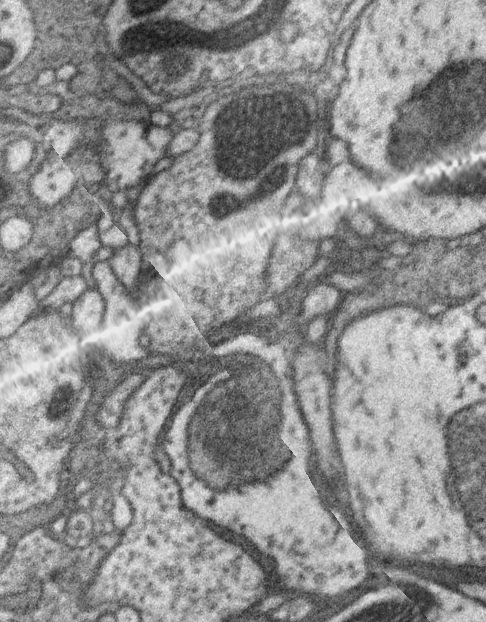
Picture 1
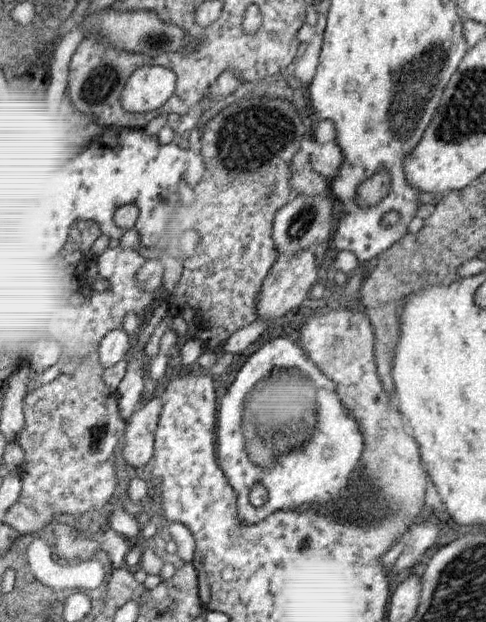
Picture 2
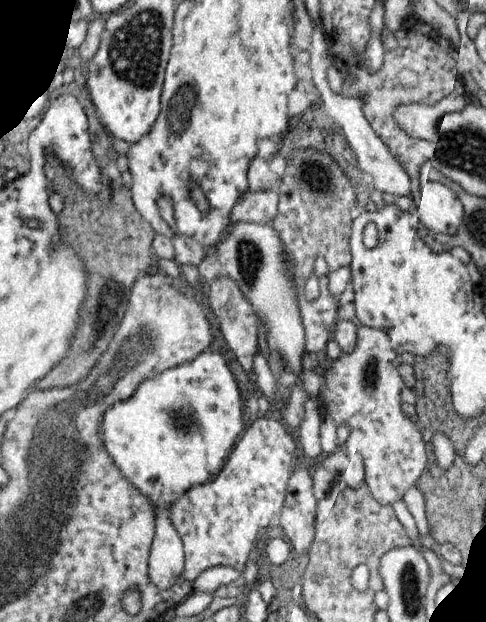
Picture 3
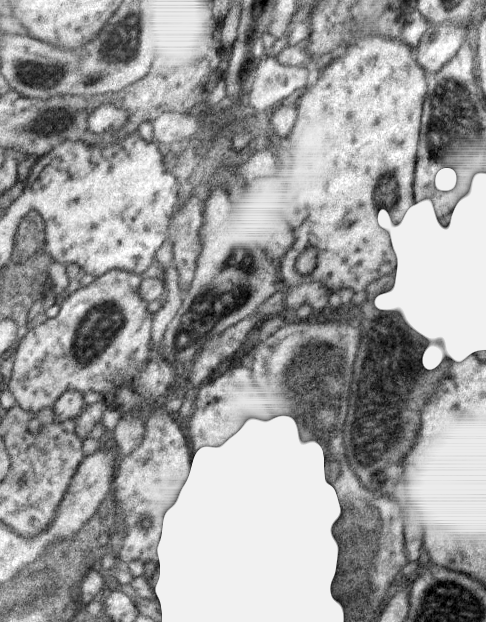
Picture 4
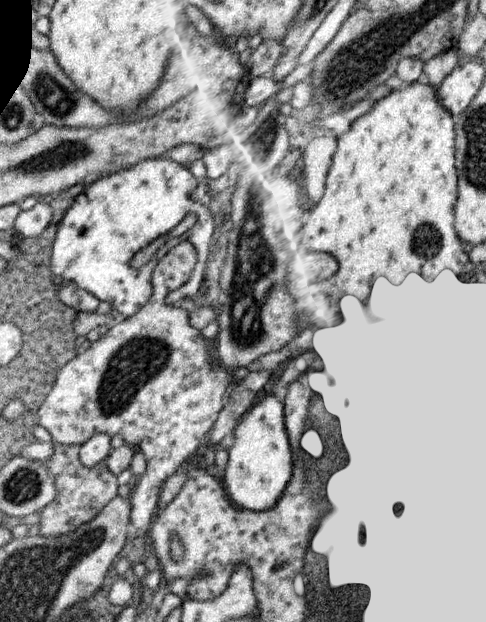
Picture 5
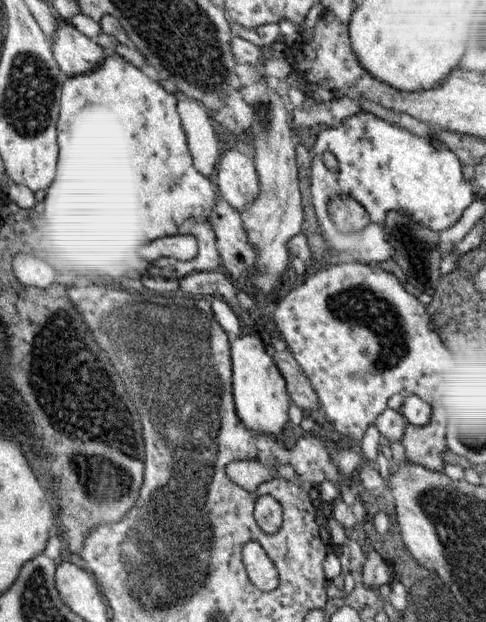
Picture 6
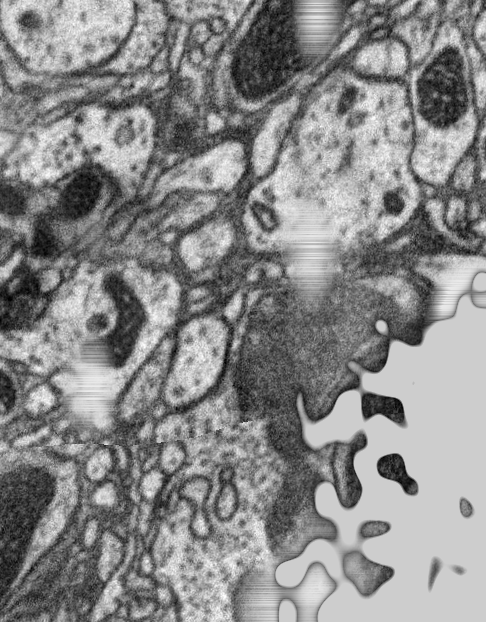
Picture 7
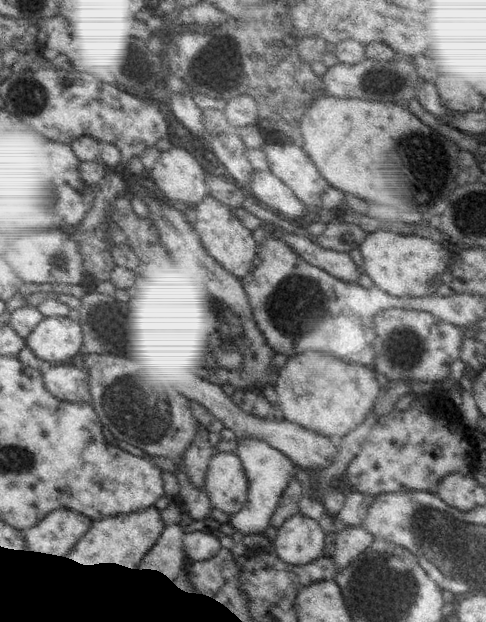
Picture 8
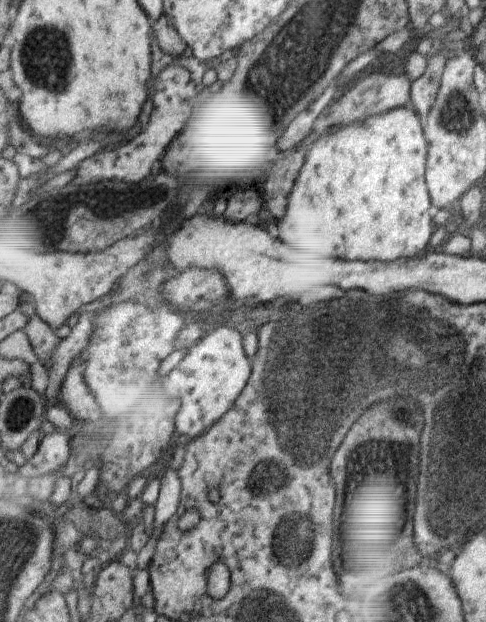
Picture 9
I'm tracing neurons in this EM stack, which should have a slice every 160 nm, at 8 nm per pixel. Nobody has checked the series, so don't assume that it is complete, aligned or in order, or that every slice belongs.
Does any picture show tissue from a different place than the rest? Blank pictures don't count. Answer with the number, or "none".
8

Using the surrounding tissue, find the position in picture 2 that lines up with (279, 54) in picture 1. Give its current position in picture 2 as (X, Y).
(250, 53)

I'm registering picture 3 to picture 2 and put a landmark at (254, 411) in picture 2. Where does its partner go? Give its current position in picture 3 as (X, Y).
(202, 427)

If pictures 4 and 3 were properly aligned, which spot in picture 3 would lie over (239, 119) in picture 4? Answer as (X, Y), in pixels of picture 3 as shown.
(335, 131)

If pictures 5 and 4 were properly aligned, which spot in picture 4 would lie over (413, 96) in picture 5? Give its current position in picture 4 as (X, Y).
(376, 64)

